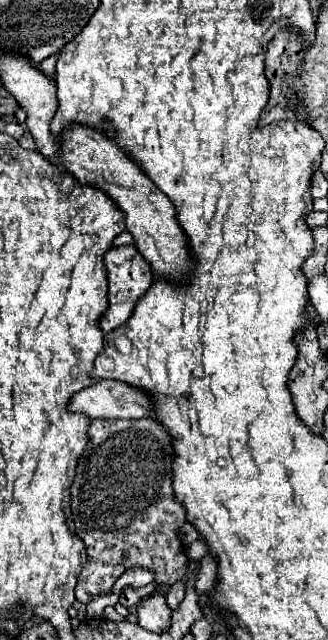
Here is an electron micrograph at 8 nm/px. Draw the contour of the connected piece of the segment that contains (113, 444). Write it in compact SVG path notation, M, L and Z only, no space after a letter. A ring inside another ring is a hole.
M95 419L91 421L89 429L87 429L87 437L89 437L89 443L85 447L85 453L81 453L79 457L79 463L77 463L77 471L75 471L75 479L71 483L71 517L73 517L73 525L75 525L75 533L77 537L85 543L85 551L87 551L87 563L79 575L79 581L75 585L75 597L79 603L89 603L91 599L99 597L99 595L105 595L105 593L111 593L111 587L113 583L125 573L125 569L131 569L131 567L145 567L149 569L155 579L153 583L157 585L157 589L169 589L173 583L177 581L185 581L187 583L187 577L189 577L189 567L187 567L187 559L181 551L181 541L177 539L177 529L187 521L185 519L185 513L183 513L183 507L175 501L173 497L173 487L171 487L171 461L173 461L173 449L171 449L171 441L167 437L167 431L155 423L153 419L115 419L115 421L103 421L103 419Z

